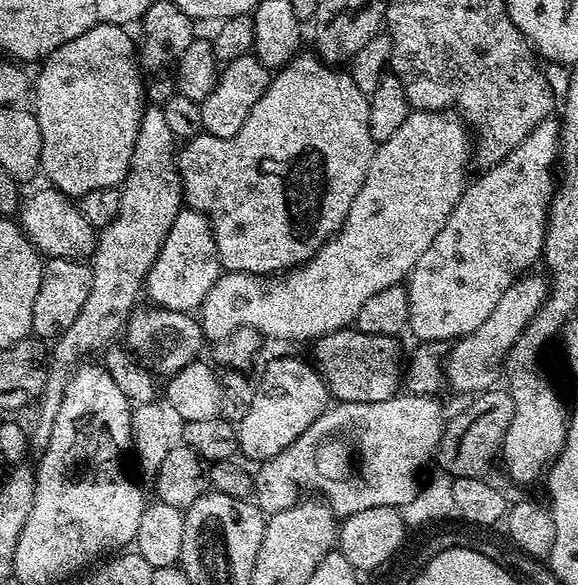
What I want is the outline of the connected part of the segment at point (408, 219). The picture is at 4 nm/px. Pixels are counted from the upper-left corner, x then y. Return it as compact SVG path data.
M437 110L408 113L405 124L397 128L397 133L376 149L367 179L361 184L343 227L309 261L268 278L261 274L220 273L197 310L204 335L211 340L222 340L242 327L255 330L264 339L284 338L287 342L303 342L306 338L314 340L348 329L361 312L361 304L365 304L373 292L381 292L381 288L400 285L410 275L417 260L425 256L425 248L437 240L437 232L445 228L445 220L449 220L469 181L467 165L472 165L472 162L472 135L454 113Z

